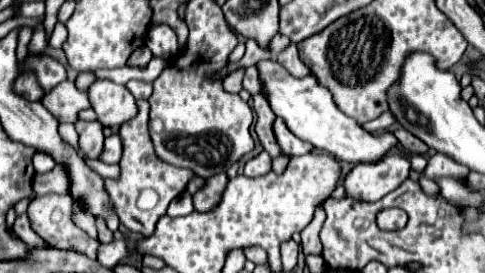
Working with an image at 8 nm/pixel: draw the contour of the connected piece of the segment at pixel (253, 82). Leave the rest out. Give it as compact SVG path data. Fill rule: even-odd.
M248 67L246 69L246 75L244 75L244 89L252 95L252 93L260 93L262 97L266 97L266 91L264 91L264 83L260 79L260 73L258 73L258 67Z

